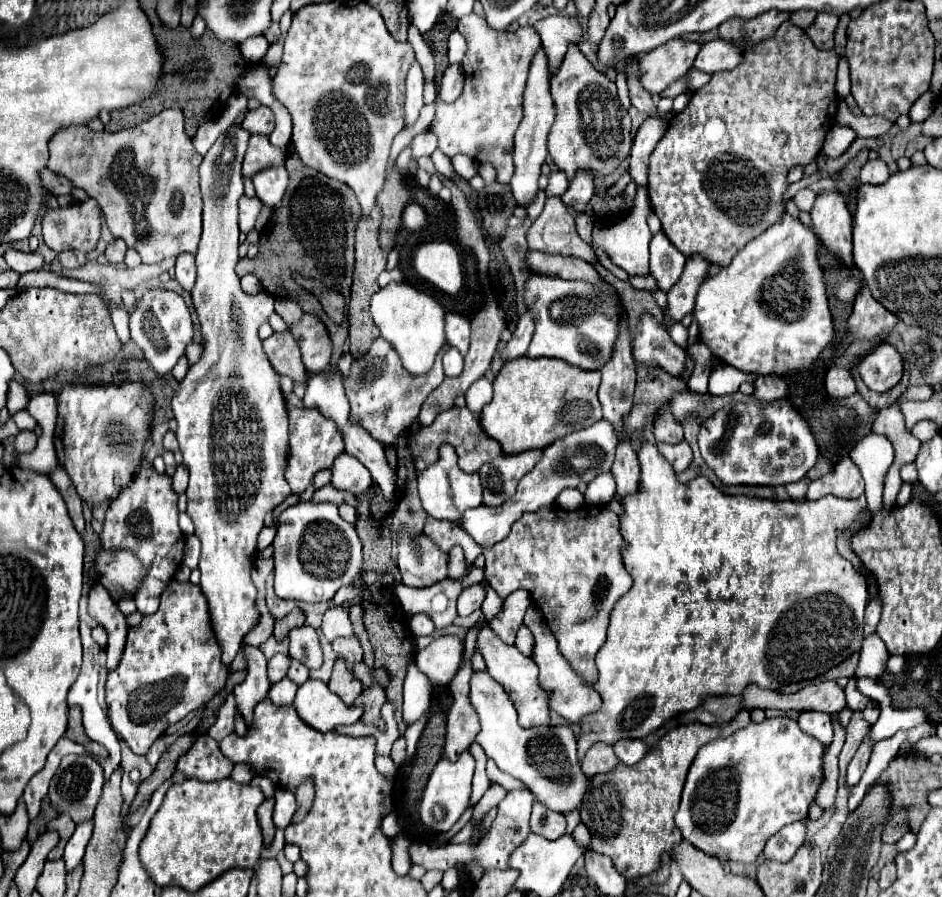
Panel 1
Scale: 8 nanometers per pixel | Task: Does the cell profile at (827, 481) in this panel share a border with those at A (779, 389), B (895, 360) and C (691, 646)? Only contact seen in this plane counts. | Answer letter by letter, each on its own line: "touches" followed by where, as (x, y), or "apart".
A: apart
B: apart
C: touches (834, 496)

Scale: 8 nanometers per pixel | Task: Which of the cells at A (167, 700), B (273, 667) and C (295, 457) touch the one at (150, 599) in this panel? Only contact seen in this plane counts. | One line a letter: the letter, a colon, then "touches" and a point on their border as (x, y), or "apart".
A: touches (159, 599)
B: apart
C: apart

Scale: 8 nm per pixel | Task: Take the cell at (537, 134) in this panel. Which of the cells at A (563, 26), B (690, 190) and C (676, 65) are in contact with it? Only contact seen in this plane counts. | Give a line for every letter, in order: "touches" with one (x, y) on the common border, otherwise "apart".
A: touches (547, 58)
B: apart
C: apart

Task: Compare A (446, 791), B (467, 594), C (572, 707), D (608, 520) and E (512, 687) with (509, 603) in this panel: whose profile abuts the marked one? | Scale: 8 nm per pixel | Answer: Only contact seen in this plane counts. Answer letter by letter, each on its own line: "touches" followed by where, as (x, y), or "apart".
A: apart
B: apart
C: touches (525, 612)
D: touches (521, 588)
E: touches (497, 636)

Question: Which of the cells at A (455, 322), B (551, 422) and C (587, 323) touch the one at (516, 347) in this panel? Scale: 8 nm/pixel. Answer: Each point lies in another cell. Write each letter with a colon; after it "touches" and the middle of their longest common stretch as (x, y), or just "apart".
A: apart
B: touches (515, 358)
C: touches (533, 331)

